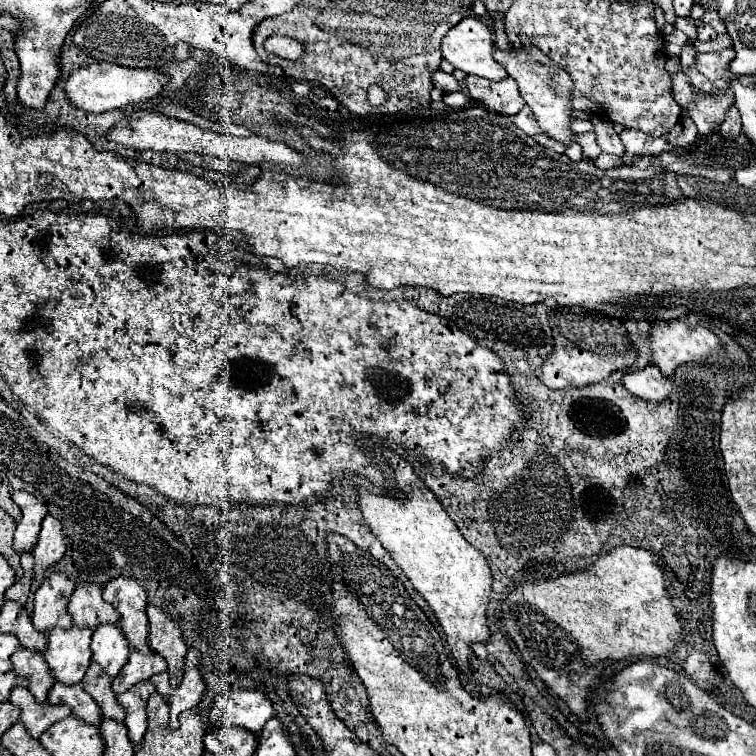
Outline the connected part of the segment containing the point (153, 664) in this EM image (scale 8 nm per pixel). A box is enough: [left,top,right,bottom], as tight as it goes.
[112,650,166,694]

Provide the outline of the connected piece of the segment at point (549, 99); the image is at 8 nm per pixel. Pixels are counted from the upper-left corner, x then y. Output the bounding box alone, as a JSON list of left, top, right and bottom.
[494,48,574,142]

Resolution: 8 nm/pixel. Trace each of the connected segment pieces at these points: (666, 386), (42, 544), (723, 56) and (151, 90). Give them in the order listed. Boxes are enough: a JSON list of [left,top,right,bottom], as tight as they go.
[[622,364,672,402],[32,514,66,576],[696,48,734,88],[66,62,170,114]]

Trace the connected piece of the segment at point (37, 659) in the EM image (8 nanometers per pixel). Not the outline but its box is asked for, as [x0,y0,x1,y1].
[12,646,54,704]

